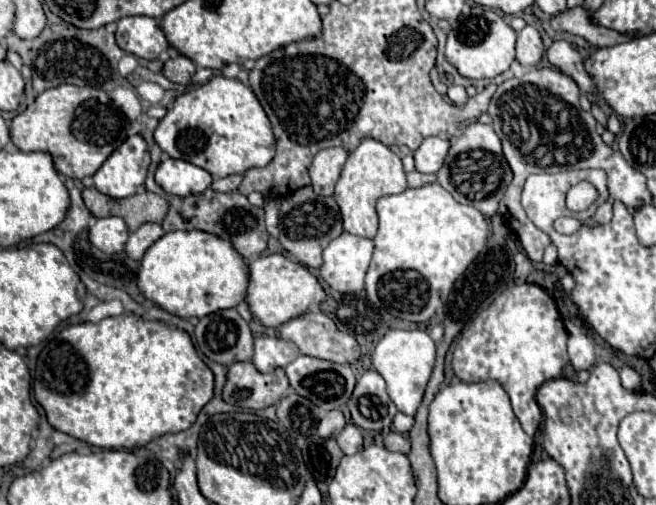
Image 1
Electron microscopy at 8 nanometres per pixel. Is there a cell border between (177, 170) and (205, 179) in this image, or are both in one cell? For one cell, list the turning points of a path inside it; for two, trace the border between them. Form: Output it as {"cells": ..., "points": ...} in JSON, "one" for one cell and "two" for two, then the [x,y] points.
{"cells":"one","points":[[192,171]]}

